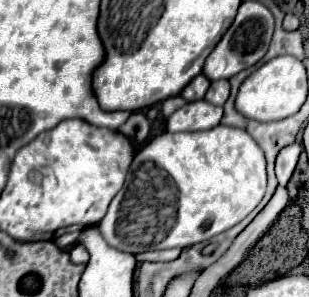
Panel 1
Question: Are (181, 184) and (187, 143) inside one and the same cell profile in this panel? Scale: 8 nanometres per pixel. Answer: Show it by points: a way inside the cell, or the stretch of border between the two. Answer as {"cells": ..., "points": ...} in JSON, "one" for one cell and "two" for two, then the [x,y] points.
{"cells":"one","points":[[192,183]]}

